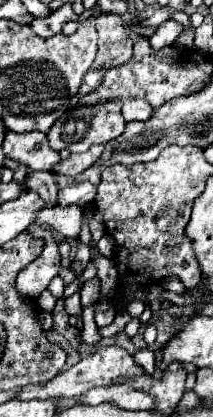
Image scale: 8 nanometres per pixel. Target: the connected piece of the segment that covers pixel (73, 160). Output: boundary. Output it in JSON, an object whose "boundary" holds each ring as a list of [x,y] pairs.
{"boundary":[[[93,145],[85,153],[73,153],[67,159],[61,159],[57,163],[57,169],[51,169],[51,171],[59,173],[59,175],[71,175],[71,177],[79,175],[85,169],[89,169],[101,157],[101,153],[103,153],[103,145]]]}

